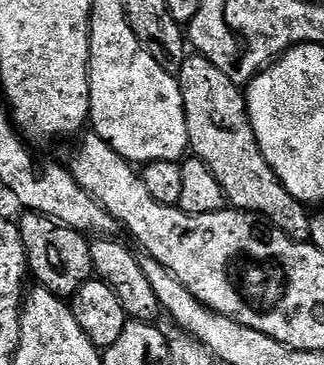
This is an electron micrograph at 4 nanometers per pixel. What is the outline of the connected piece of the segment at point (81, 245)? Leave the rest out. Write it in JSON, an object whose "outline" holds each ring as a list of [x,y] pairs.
{"outline":[[[40,213],[22,214],[17,224],[21,243],[25,247],[27,256],[27,268],[30,276],[35,277],[42,288],[47,289],[53,295],[70,299],[75,296],[81,287],[85,287],[87,281],[92,280],[95,268],[91,258],[91,241],[84,234],[73,231],[69,227],[57,224]]]}

